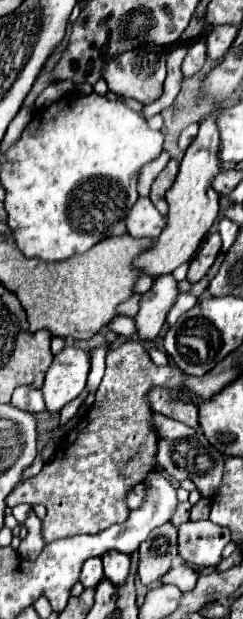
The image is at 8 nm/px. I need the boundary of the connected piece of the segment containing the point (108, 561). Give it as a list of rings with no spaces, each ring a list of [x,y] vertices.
[[[111,550],[101,556],[103,566],[105,566],[105,576],[115,582],[115,586],[121,586],[129,574],[129,554]]]

